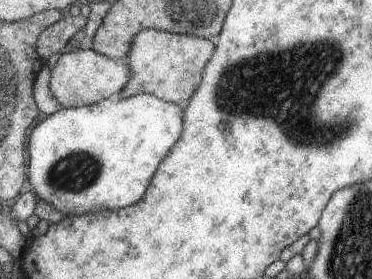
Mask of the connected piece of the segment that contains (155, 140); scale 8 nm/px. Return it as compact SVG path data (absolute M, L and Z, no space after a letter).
M138 94L123 100L106 98L95 104L62 108L47 116L31 131L30 179L32 188L42 200L51 203L68 216L134 205L146 195L154 174L164 158L183 136L185 105L160 99L152 94Z

